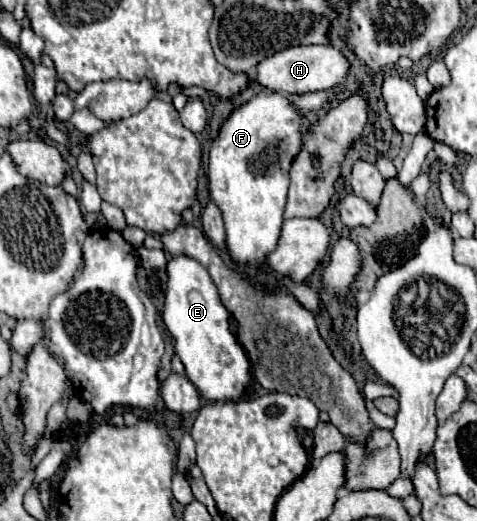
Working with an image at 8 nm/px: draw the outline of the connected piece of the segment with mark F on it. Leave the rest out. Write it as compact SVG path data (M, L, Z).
M263 89L251 101L231 111L229 119L221 125L217 137L211 143L207 163L209 193L215 205L219 205L219 209L223 211L223 221L227 229L227 249L233 261L237 265L249 267L251 271L257 271L255 265L265 263L267 253L277 247L289 189L289 167L301 151L301 119L303 113L297 109L289 93Z

